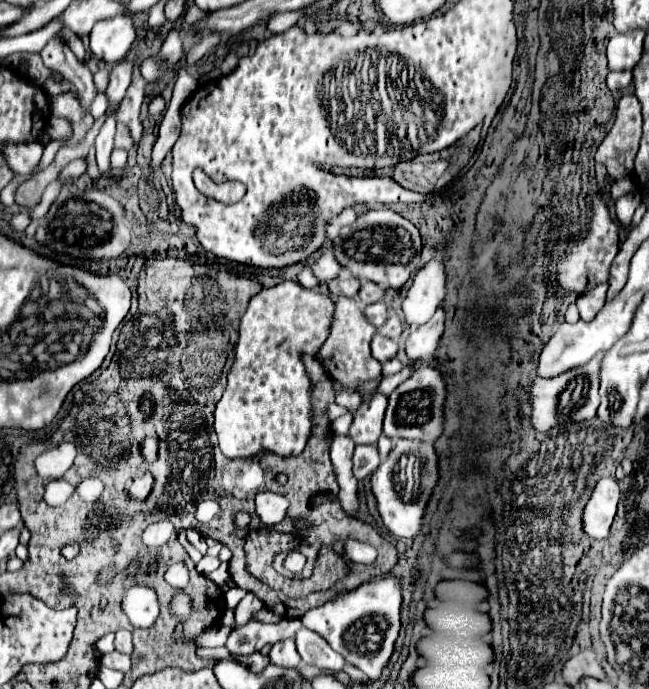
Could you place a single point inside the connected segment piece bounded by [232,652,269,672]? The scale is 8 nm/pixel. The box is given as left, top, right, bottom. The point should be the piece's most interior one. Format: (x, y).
(258, 660)

